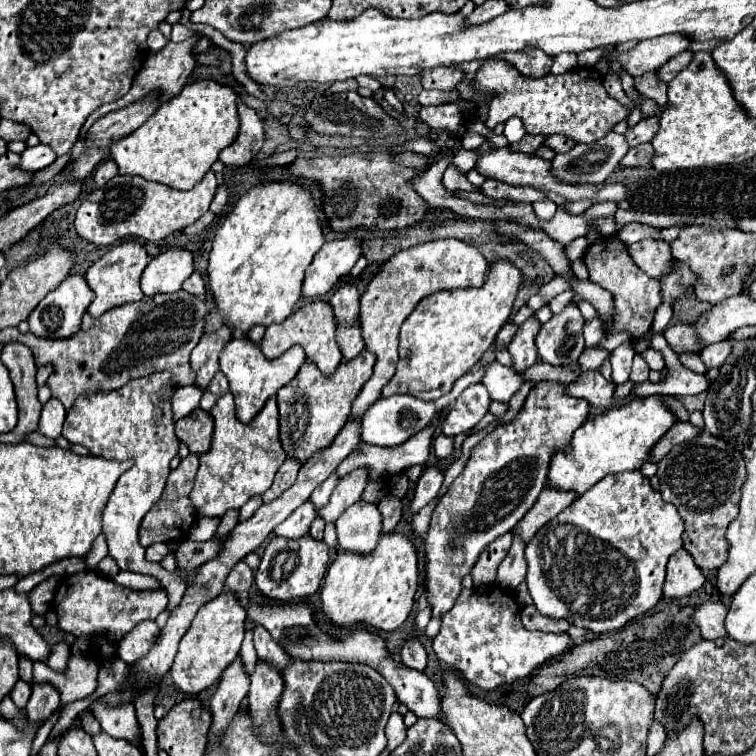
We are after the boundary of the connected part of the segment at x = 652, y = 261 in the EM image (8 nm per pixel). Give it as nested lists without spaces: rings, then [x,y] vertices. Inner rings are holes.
[[[639,240],[629,246],[629,254],[633,262],[651,278],[659,280],[663,274],[667,274],[671,264],[671,246],[663,240]]]

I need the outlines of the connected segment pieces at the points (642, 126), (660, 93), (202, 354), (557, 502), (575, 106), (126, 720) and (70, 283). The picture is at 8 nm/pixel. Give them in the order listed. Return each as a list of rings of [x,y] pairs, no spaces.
[[[651,116],[651,118],[643,118],[635,128],[629,128],[625,138],[627,138],[627,144],[629,146],[637,146],[637,144],[643,144],[643,142],[649,142],[659,130],[659,118],[657,116]]]
[[[656,71],[647,72],[645,74],[640,77],[635,87],[641,94],[647,96],[647,98],[655,100],[660,108],[667,103],[666,83],[659,83],[661,81],[659,81],[655,75]]]
[[[221,326],[215,334],[203,334],[195,350],[191,352],[191,366],[197,372],[197,386],[207,388],[215,372],[219,370],[219,352],[223,344],[233,336],[233,330]]]
[[[547,486],[547,488],[539,494],[535,506],[523,516],[523,520],[515,526],[513,532],[519,532],[521,538],[523,538],[525,542],[529,542],[531,536],[533,536],[543,524],[547,524],[547,522],[549,522],[551,518],[555,518],[561,510],[565,510],[575,498],[577,498],[575,490],[569,490],[569,492],[567,492],[567,490],[551,490],[551,486]]]
[[[489,58],[475,72],[473,88],[479,94],[487,94],[487,92],[491,94],[491,98],[487,100],[489,118],[485,120],[485,126],[489,130],[493,126],[505,122],[509,116],[519,116],[529,134],[543,134],[543,136],[563,134],[563,136],[573,138],[575,142],[587,142],[589,144],[589,142],[595,142],[597,138],[605,136],[615,124],[627,119],[629,115],[624,105],[613,98],[609,98],[609,94],[603,88],[603,82],[601,82],[599,74],[593,68],[587,68],[587,66],[575,66],[573,70],[567,70],[565,74],[545,74],[543,78],[527,78],[527,76],[519,74],[515,70],[515,66],[511,66],[507,60]]]
[[[101,702],[91,704],[93,714],[97,716],[103,732],[107,732],[113,738],[125,738],[131,742],[131,738],[139,738],[139,750],[143,752],[143,738],[141,738],[141,726],[135,716],[133,704],[123,704],[119,708],[109,708]]]
[[[81,274],[67,276],[53,292],[49,292],[39,302],[39,306],[29,316],[29,328],[31,328],[31,332],[35,336],[41,336],[41,338],[69,338],[69,336],[73,336],[79,330],[81,316],[85,314],[85,310],[93,302],[93,298],[95,298],[95,294],[87,286],[87,280]]]

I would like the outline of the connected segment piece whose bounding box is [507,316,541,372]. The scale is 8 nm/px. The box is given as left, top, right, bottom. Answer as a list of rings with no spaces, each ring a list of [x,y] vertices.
[[[531,316],[531,318],[527,318],[527,320],[519,326],[515,338],[511,340],[511,344],[509,344],[507,350],[509,350],[509,354],[513,356],[513,362],[515,362],[513,368],[515,368],[517,372],[523,372],[525,368],[529,368],[529,366],[533,366],[533,364],[537,362],[535,336],[537,336],[539,328],[541,328],[541,322],[539,322],[535,316]]]

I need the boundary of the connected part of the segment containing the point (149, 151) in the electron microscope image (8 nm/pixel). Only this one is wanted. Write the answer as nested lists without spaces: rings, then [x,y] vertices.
[[[199,80],[183,86],[183,90],[175,98],[171,98],[171,102],[161,104],[159,110],[135,132],[111,142],[109,156],[115,160],[119,174],[137,174],[143,176],[145,180],[161,182],[177,190],[189,190],[205,176],[205,172],[209,172],[219,152],[235,140],[237,130],[239,130],[239,118],[237,118],[235,92],[229,86],[223,86],[215,80]]]

